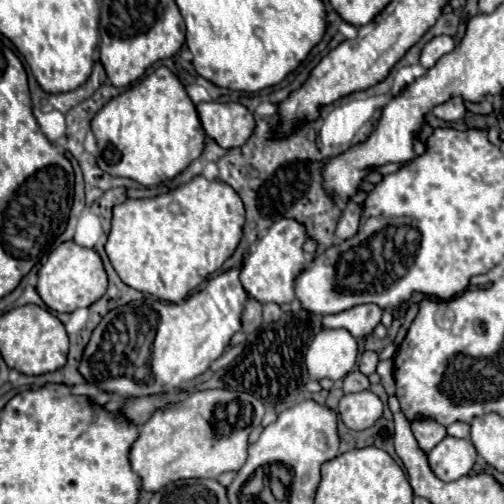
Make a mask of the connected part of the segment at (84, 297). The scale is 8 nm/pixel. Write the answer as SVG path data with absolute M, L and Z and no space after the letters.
M66 241L48 255L46 263L38 273L36 291L48 309L56 313L72 313L76 309L90 307L96 299L100 299L100 295L104 295L106 287L108 277L98 253L94 249L76 245L74 241Z

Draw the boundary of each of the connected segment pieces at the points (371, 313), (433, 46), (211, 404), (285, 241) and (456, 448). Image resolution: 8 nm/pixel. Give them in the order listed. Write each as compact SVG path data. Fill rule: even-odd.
M368 303L360 307L352 307L348 311L342 311L340 315L326 315L322 319L324 327L328 329L348 329L356 339L362 339L374 331L374 327L380 323L382 309Z
M438 35L434 39L430 39L424 49L422 49L422 55L420 55L420 63L430 69L434 67L446 53L452 53L454 51L454 39L450 35Z
M208 389L208 391L196 391L186 401L168 403L164 409L158 409L142 427L140 437L130 449L130 463L132 469L142 477L142 487L146 491L158 491L168 483L174 483L178 479L214 479L224 471L238 471L246 457L248 457L248 435L252 427L258 427L266 409L264 405L248 395L238 391L224 391L224 389ZM228 405L238 405L234 415L228 411ZM218 409L222 409L222 419L216 417Z
M280 219L276 221L266 235L260 239L260 243L252 249L252 253L246 257L242 271L240 271L240 281L244 289L248 291L250 297L258 299L260 303L292 303L296 299L294 293L294 281L304 267L308 267L308 255L304 251L306 243L306 227L302 223L296 223L296 219Z
M446 437L428 453L428 463L438 479L456 481L472 471L476 463L476 449L466 439Z

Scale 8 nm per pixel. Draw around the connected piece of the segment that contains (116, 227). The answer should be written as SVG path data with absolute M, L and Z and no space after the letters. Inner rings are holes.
M198 175L166 195L126 199L116 205L106 253L126 285L158 299L180 303L234 253L242 237L242 225L244 207L236 191L222 181L208 181ZM170 203L178 203L180 211L172 213L168 209Z

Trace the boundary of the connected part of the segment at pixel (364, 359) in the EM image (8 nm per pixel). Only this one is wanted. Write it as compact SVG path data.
M364 351L362 357L360 357L360 363L358 363L360 371L364 375L370 375L370 373L376 371L376 365L378 365L378 355L374 351Z

